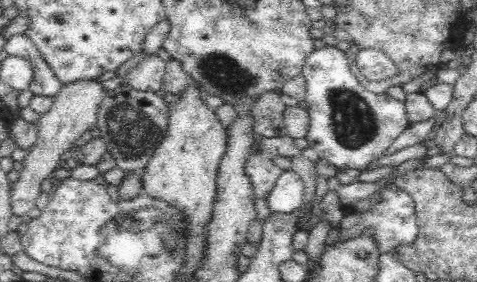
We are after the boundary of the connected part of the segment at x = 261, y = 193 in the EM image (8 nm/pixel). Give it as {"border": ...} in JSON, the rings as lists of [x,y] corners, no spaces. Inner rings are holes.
{"border":[[[259,151],[250,155],[249,160],[246,161],[246,171],[251,175],[250,182],[255,197],[266,200],[277,181],[277,174],[281,174],[283,169],[274,164],[273,156]]]}

